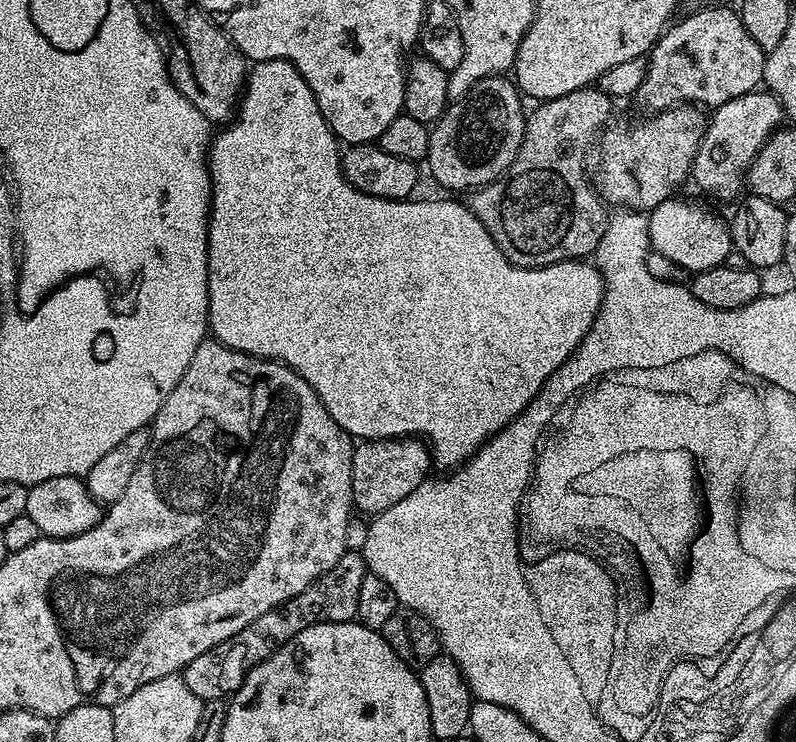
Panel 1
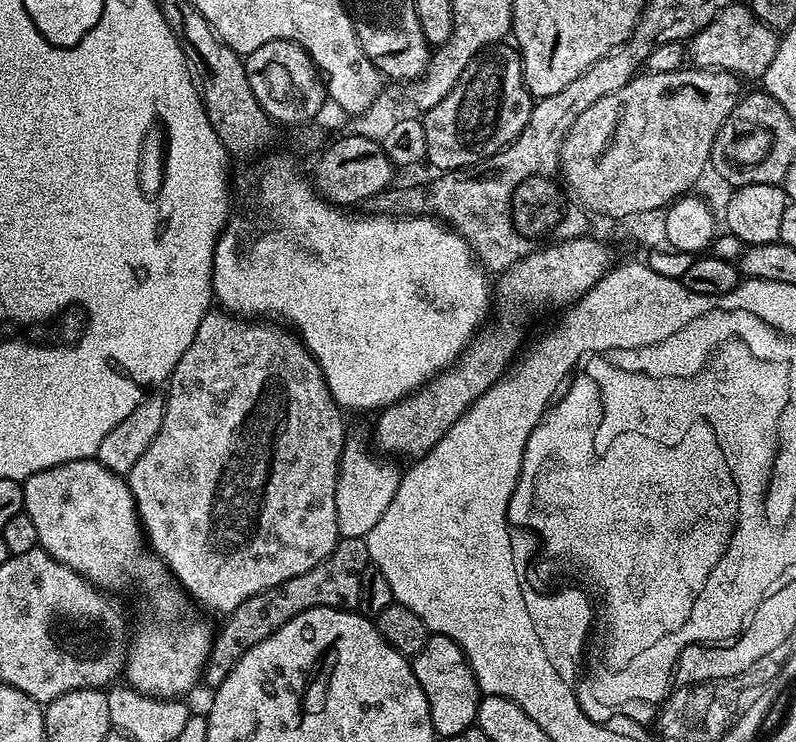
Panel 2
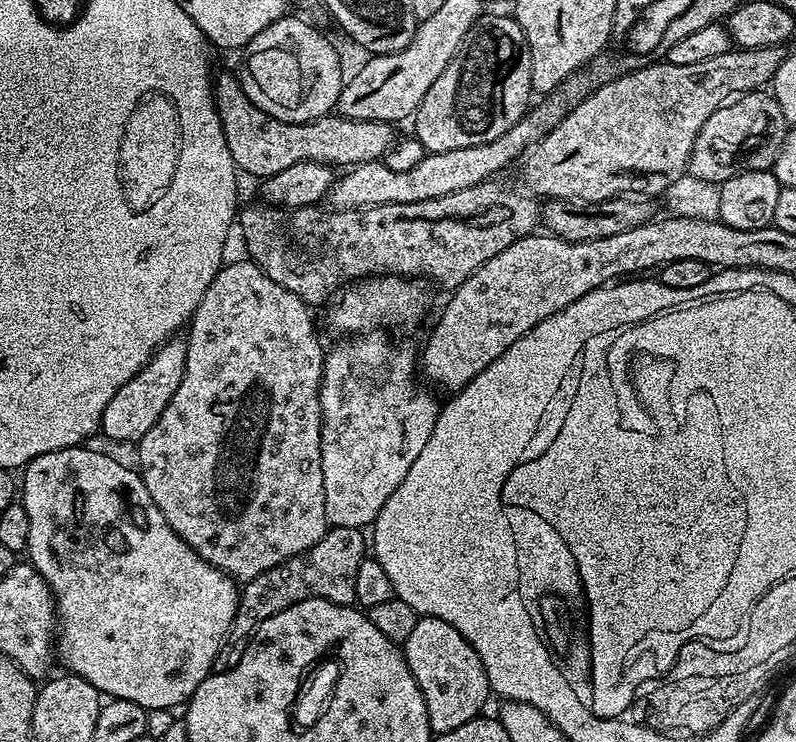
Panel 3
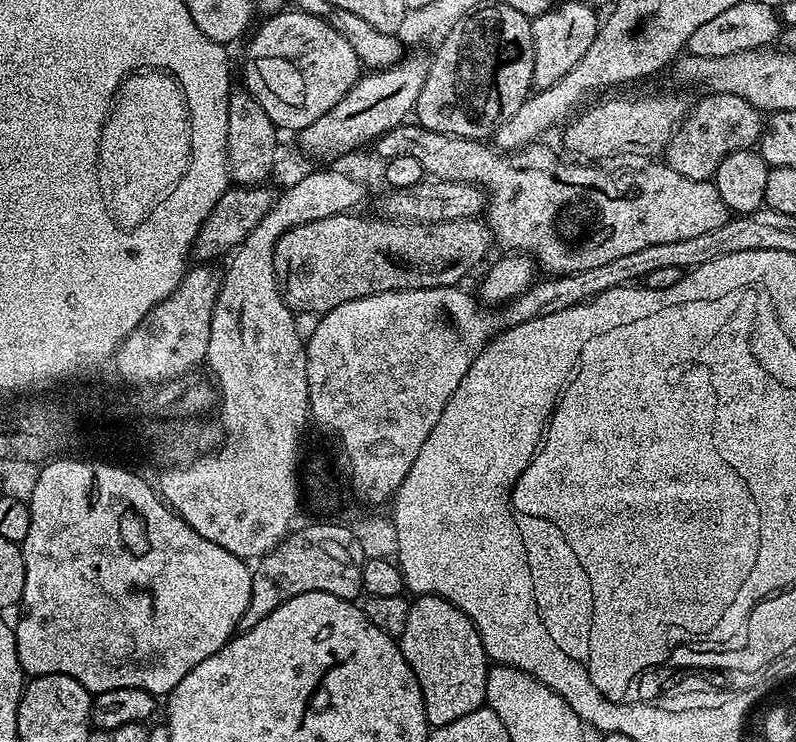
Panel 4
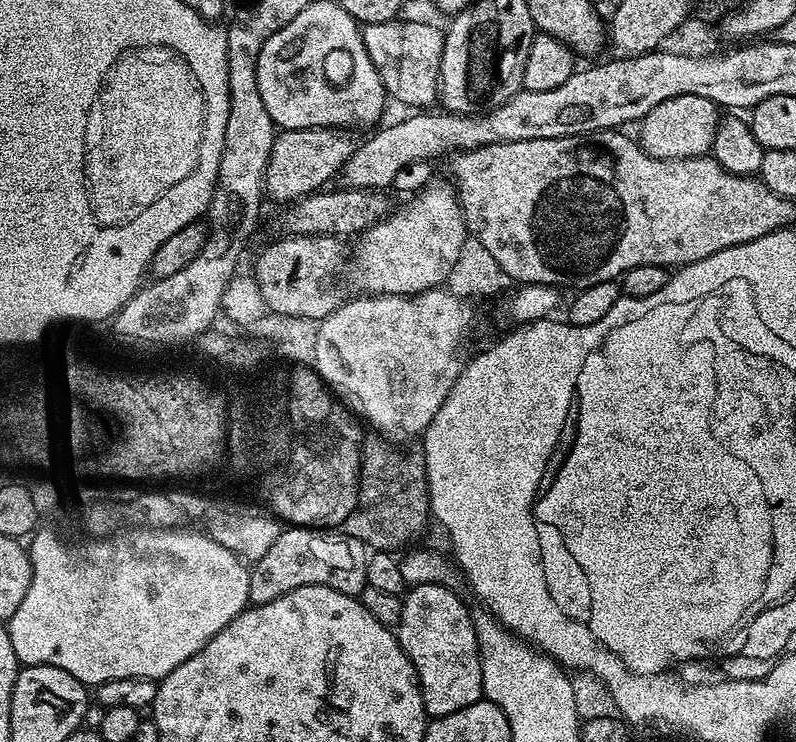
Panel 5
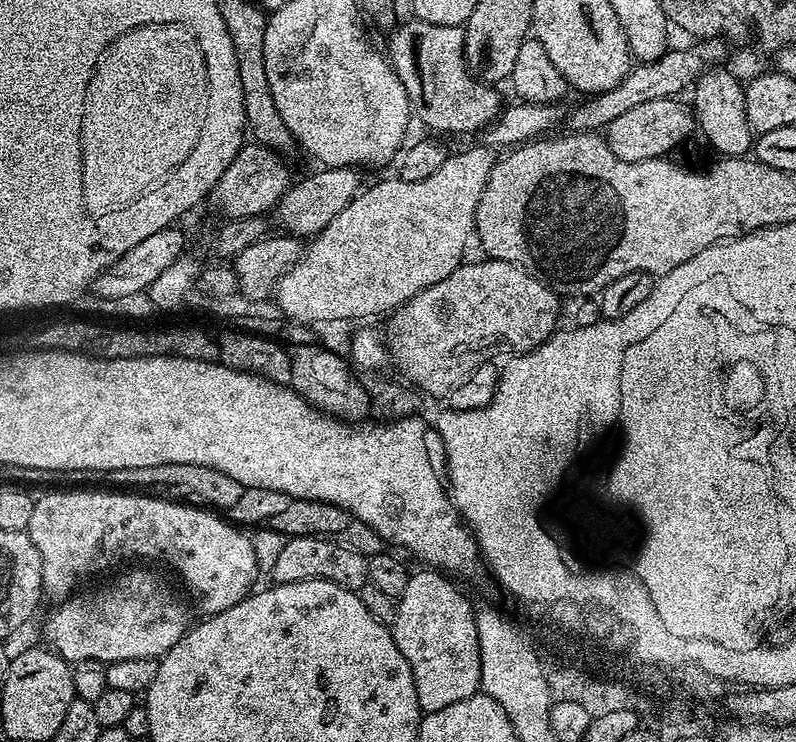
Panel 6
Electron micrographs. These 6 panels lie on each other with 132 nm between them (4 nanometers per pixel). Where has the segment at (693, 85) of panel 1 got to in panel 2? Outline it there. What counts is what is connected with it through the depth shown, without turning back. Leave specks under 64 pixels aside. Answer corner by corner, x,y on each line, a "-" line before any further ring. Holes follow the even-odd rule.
734,2
718,13
702,31
691,37
690,60
692,56
691,63
697,68
715,68
721,72
731,72
737,78
762,78
770,62
774,62
774,54
779,45
780,36
777,32
763,24
752,13
747,3

